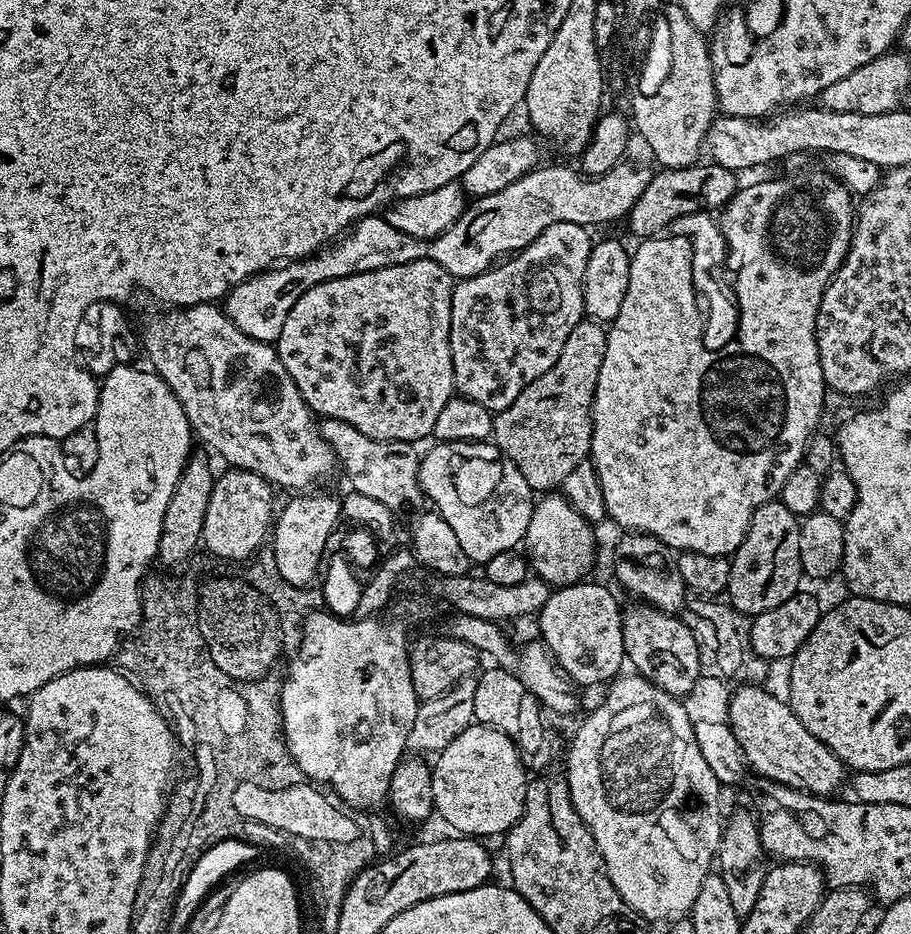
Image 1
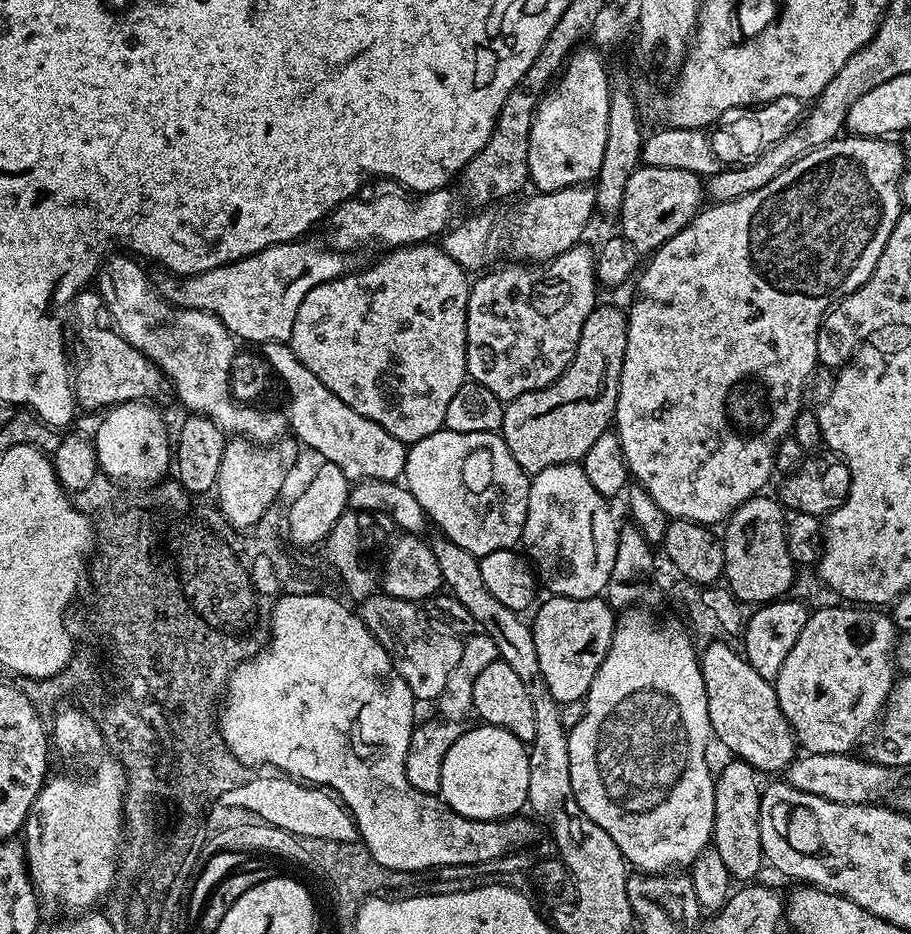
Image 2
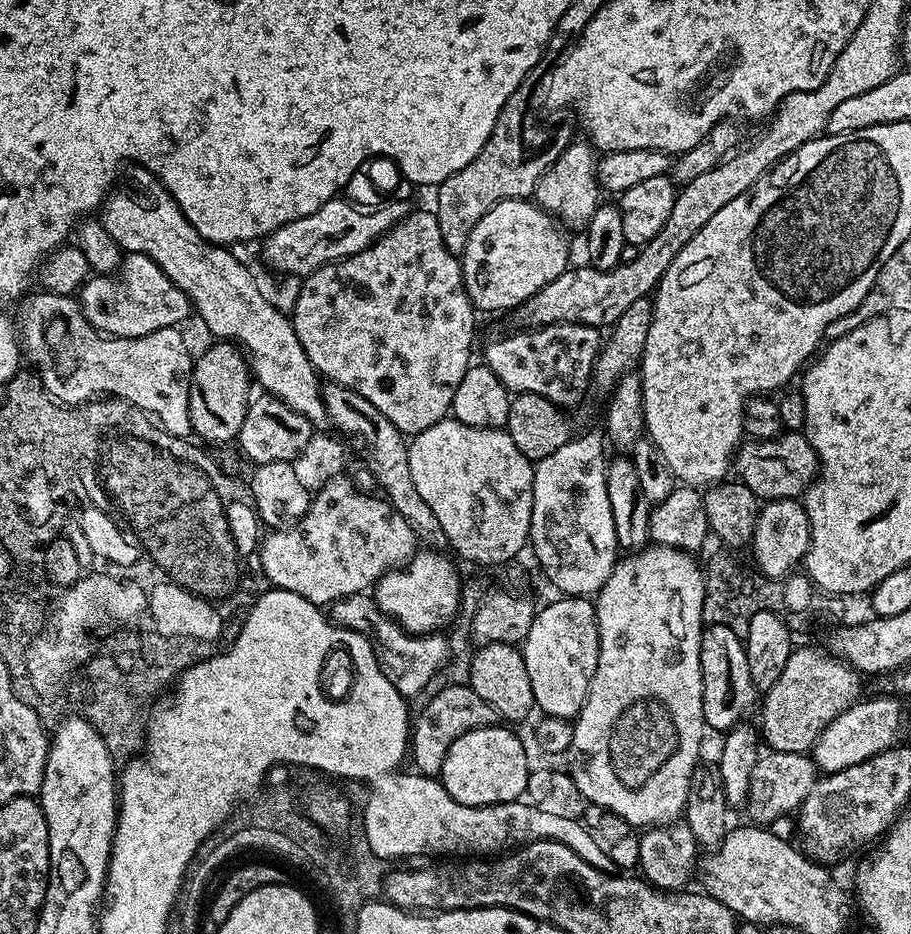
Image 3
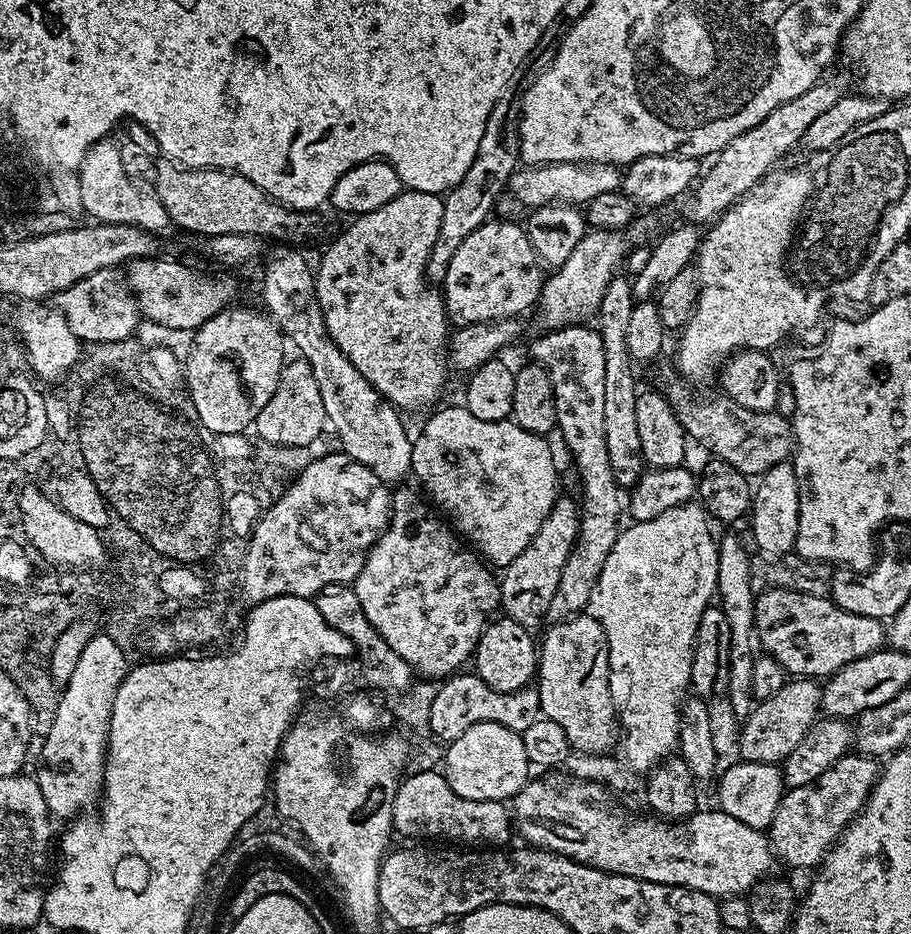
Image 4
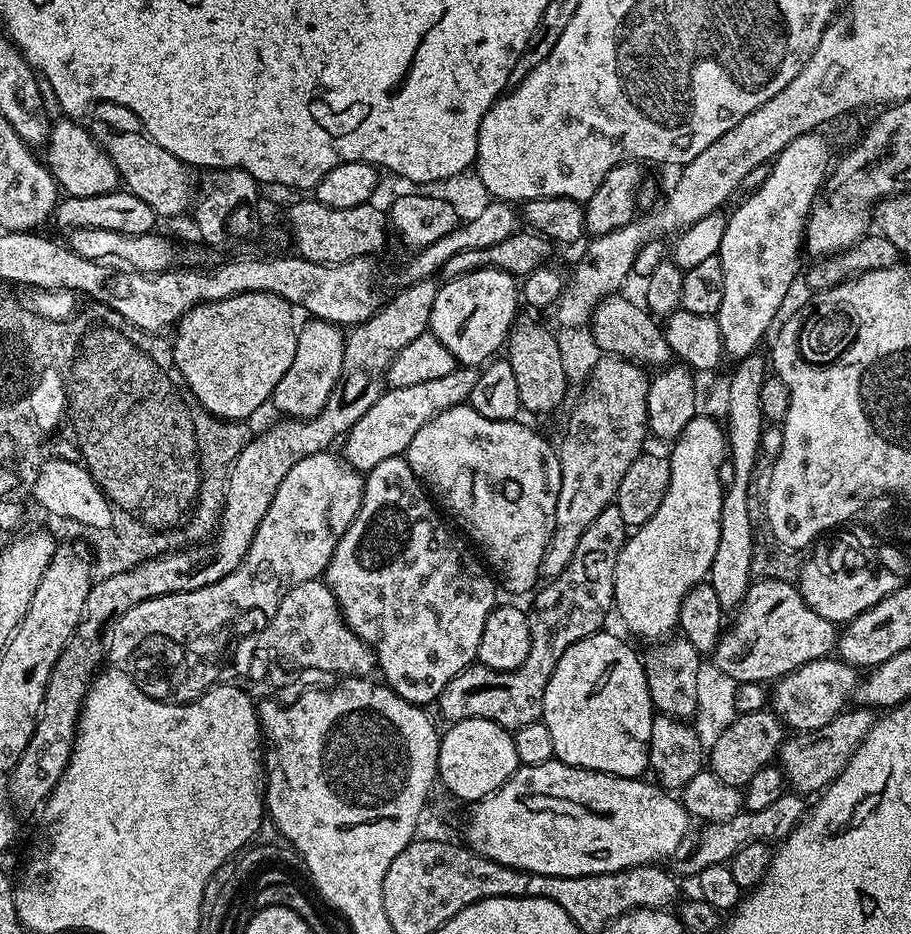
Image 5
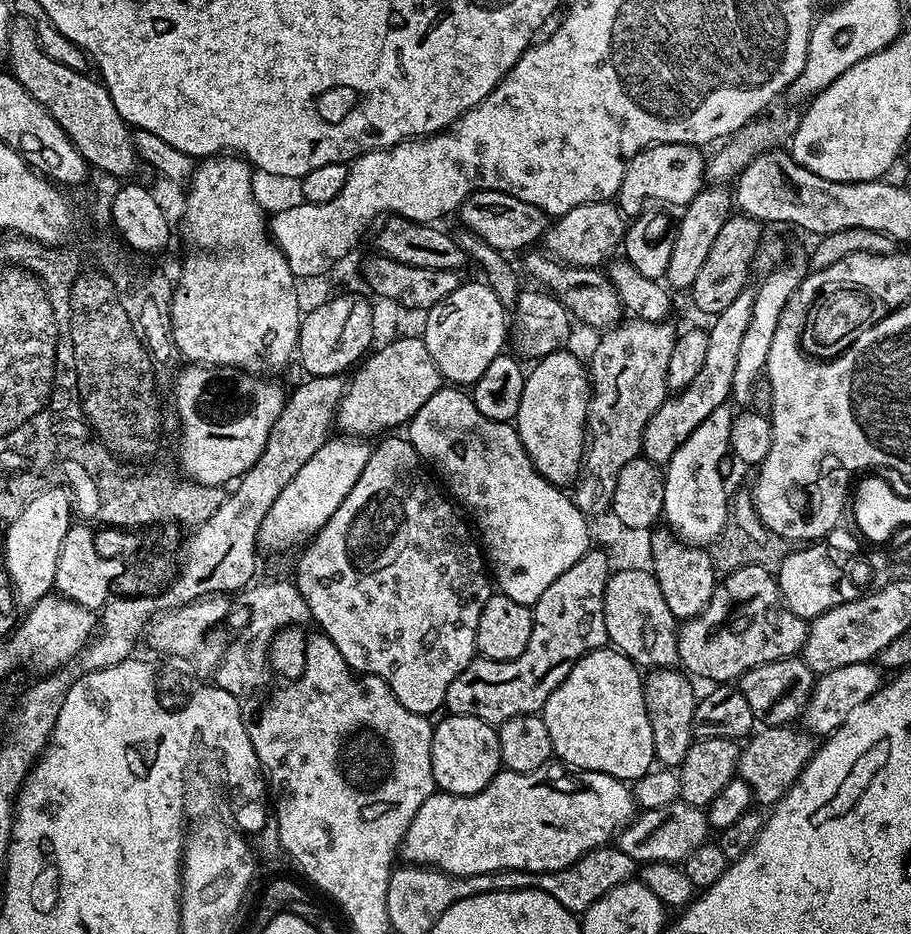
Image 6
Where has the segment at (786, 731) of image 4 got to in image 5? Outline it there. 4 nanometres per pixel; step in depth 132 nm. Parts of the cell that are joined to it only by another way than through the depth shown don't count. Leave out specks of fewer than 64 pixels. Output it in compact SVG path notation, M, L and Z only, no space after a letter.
M771 710L755 712L754 714L737 715L729 728L724 729L714 746L707 753L706 760L710 770L722 782L740 788L758 774L768 764L777 759L780 745L786 739L785 725L781 724L780 717Z

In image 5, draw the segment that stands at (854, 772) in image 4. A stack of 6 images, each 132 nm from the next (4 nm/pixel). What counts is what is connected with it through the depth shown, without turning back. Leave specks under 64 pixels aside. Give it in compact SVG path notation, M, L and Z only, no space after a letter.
M785 794L782 798L778 798L778 802L774 802L774 806L766 806L766 810L757 812L741 810L737 816L723 820L721 824L705 823L701 827L704 829L701 830L696 845L689 850L688 857L685 860L675 861L677 862L676 868L674 867L675 875L680 878L683 876L694 878L702 870L706 870L706 866L728 864L734 858L734 854L738 854L738 850L742 850L742 846L746 846L751 840L765 842L785 840L806 815L804 800L805 797L800 794Z

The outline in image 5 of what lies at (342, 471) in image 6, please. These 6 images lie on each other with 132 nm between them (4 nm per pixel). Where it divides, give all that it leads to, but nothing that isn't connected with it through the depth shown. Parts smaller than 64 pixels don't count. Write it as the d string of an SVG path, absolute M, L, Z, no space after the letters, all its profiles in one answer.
M458 366L450 374L442 374L442 378L433 378L431 382L414 382L414 386L389 387L381 391L378 402L374 402L374 406L370 406L370 410L366 410L343 437L343 459L357 472L367 474L386 458L404 456L410 442L414 442L414 434L418 434L426 422L454 406L471 401L480 373L481 369L476 366Z

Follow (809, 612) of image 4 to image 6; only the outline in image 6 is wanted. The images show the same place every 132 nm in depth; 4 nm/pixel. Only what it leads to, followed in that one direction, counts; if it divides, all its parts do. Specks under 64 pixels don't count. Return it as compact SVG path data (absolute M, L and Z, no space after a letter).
M751 564L735 568L717 583L712 600L692 620L683 621L679 625L678 650L679 663L685 673L693 676L701 675L716 680L717 685L724 686L729 682L739 681L754 666L762 666L766 662L785 660L801 651L808 637L809 621L794 614L780 597L780 586L775 575L772 576L762 564Z

